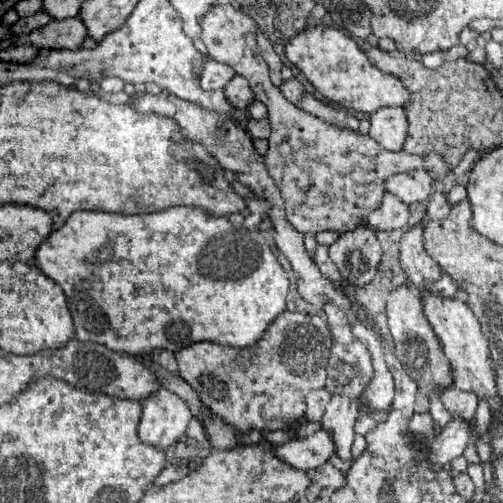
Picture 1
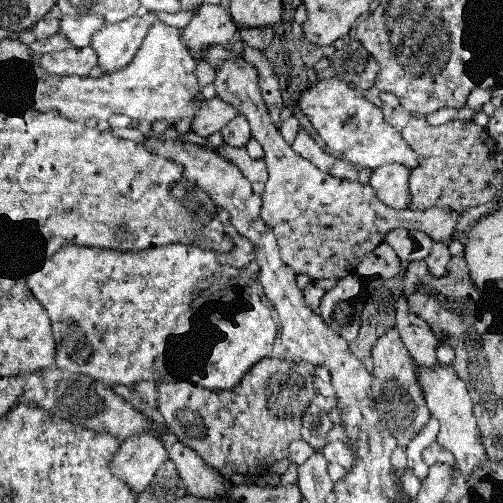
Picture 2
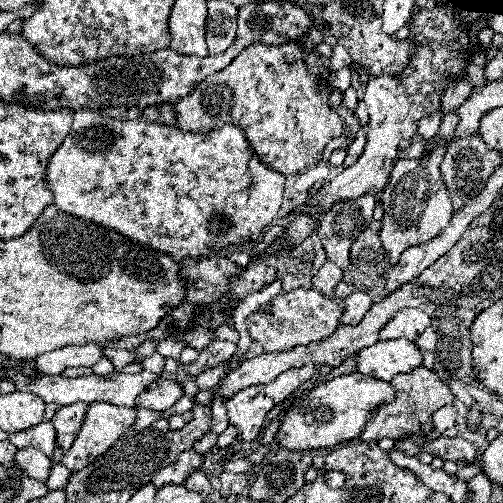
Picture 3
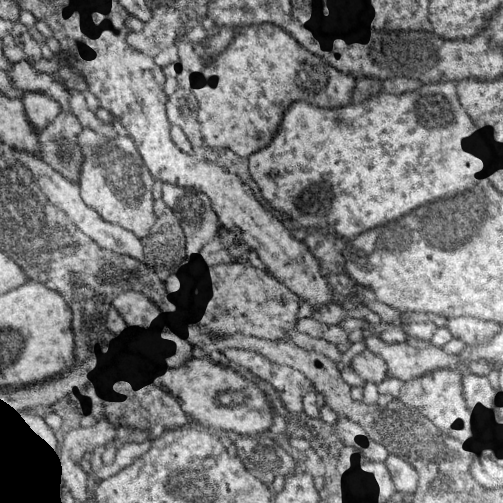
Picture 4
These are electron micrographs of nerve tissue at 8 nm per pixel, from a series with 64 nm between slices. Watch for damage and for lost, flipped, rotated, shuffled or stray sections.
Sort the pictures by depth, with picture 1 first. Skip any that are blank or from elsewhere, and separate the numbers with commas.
1, 2, 4, 3

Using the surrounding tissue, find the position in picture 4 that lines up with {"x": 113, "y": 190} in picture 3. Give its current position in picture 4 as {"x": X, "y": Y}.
{"x": 420, "y": 165}

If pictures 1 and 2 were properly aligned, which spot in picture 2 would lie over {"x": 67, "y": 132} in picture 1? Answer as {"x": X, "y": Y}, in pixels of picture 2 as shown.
{"x": 66, "y": 161}

